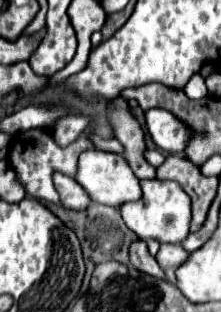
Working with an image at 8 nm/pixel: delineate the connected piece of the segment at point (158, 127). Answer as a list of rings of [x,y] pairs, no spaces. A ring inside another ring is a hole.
[[[164,109],[146,111],[146,127],[158,149],[166,153],[184,151],[184,145],[188,141],[188,129],[184,129],[184,125],[180,125],[180,121],[172,117],[172,113]]]

